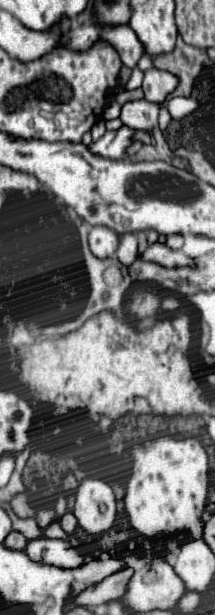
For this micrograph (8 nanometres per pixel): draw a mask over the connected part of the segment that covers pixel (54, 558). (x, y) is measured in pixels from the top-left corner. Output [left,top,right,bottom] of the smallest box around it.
[25,538,85,568]

